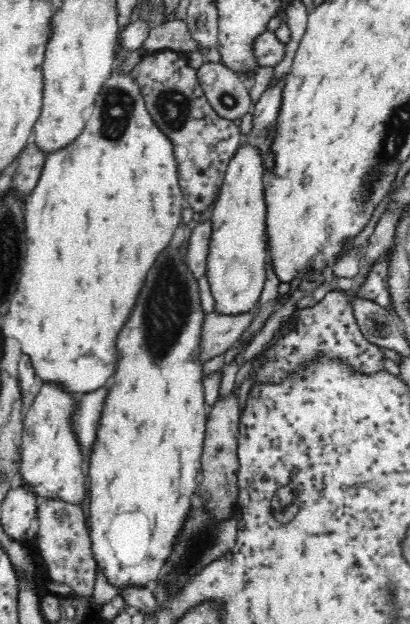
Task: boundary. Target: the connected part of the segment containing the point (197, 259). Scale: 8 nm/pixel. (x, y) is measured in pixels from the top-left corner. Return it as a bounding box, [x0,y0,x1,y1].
[187,219,213,278]

